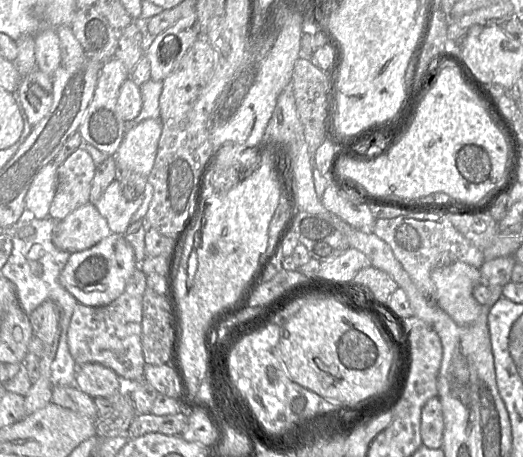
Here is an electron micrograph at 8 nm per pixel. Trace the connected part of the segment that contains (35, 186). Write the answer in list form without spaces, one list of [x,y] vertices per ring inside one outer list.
[[[54,162],[45,165],[34,177],[25,196],[25,206],[35,218],[49,217],[49,208],[57,186],[57,168]]]

